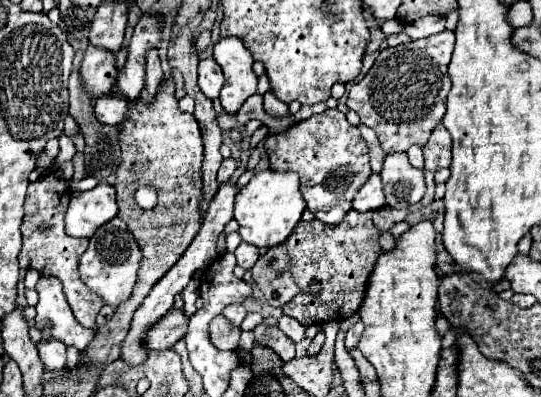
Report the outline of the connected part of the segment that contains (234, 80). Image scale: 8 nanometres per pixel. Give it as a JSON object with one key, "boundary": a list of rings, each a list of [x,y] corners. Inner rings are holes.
{"boundary":[[[221,38],[215,44],[213,58],[225,74],[225,84],[219,94],[221,106],[227,114],[237,114],[243,102],[257,90],[257,76],[251,70],[253,56],[239,38]]]}

